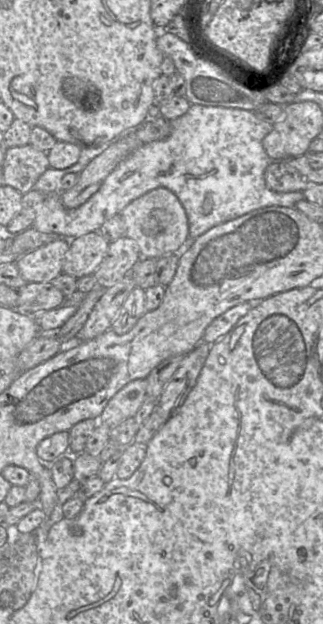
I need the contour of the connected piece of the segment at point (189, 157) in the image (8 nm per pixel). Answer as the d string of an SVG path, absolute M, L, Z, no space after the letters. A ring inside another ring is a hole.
M192 104L185 114L169 121L171 122L171 132L165 139L147 143L135 150L106 177L95 194L75 209L67 209L61 202L61 193L58 193L61 179L68 173L80 174L91 160L102 154L110 144L82 147L79 160L71 167L65 169L49 167L33 187L50 196L47 196L42 203L32 227L43 233L58 234L66 239L80 237L89 232L99 231L106 220L120 214L131 201L141 195L164 187L178 197L186 211L189 224L187 245L189 245L210 228L253 210L267 206L293 207L298 201L305 199L303 191L277 192L267 186L265 170L273 160L263 147L263 138L272 130L273 125L255 117L254 111Z

